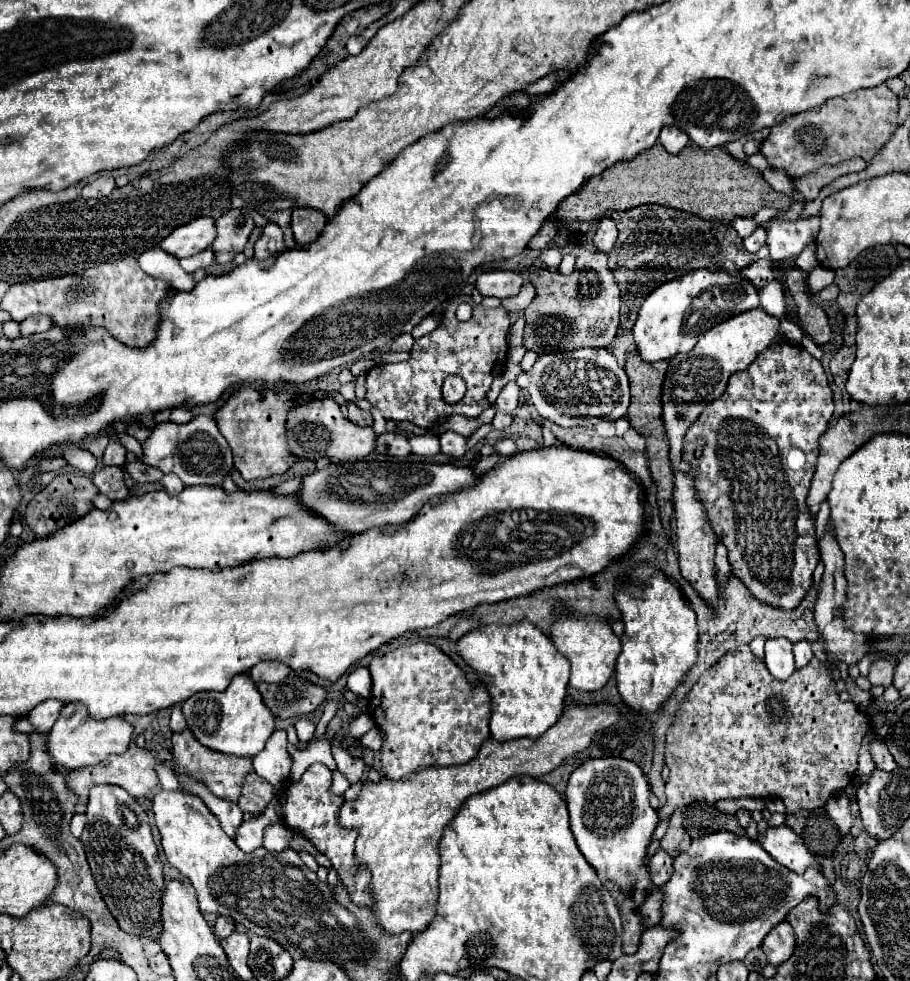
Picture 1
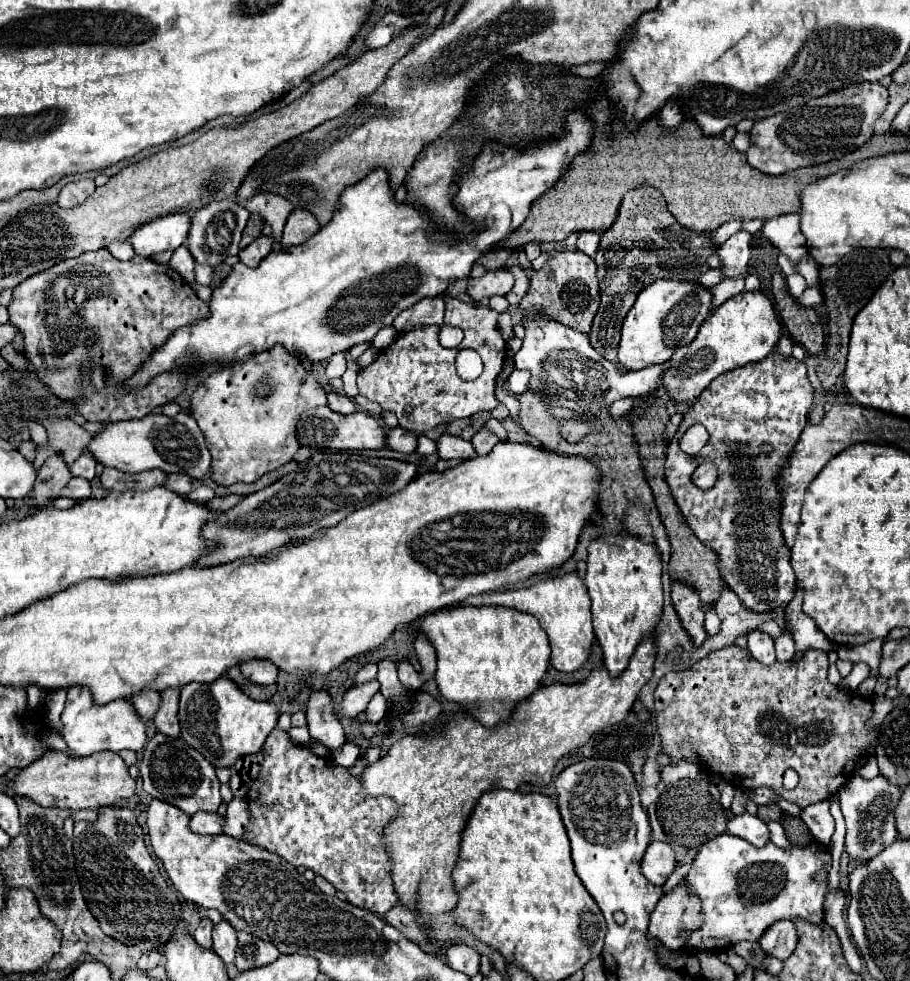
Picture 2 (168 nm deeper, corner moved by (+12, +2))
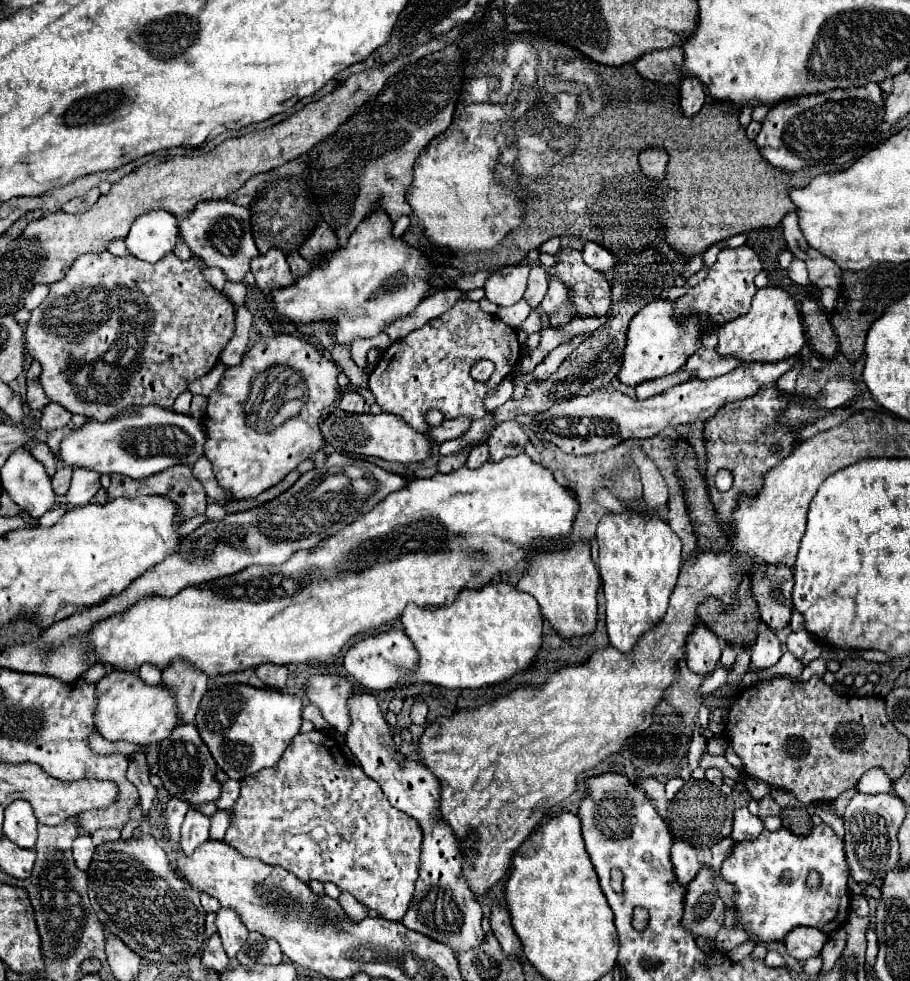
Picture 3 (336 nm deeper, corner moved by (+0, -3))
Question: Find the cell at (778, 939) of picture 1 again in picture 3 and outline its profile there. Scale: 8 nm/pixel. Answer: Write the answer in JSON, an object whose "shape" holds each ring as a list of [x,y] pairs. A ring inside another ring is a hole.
{"shape":[[[800,926],[794,928],[792,932],[788,932],[788,936],[784,938],[786,944],[786,952],[796,958],[796,960],[808,960],[820,954],[822,946],[826,944],[826,936],[816,930],[816,928],[808,928],[808,926]]]}

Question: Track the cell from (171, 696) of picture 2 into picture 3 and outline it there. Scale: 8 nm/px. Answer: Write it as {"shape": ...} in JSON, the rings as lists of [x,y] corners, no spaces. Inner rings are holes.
{"shape":[[[174,664],[162,674],[164,686],[174,694],[178,720],[182,724],[194,724],[200,698],[208,690],[208,676],[196,672],[196,668],[184,668],[184,664]]]}

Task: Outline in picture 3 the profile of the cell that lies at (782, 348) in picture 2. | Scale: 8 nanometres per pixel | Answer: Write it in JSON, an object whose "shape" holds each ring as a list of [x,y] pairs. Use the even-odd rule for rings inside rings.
{"shape":[[[792,366],[784,376],[780,376],[780,380],[776,382],[778,390],[786,392],[786,394],[792,394],[794,392],[794,386],[796,386],[796,378],[798,374],[802,372],[802,366]]]}

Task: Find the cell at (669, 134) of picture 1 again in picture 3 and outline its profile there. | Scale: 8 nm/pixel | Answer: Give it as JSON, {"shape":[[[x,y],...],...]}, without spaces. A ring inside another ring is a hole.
{"shape":[[[684,78],[682,88],[680,88],[680,104],[682,104],[684,116],[692,118],[696,112],[700,112],[704,102],[706,102],[706,92],[704,92],[704,86],[700,84],[700,80]]]}

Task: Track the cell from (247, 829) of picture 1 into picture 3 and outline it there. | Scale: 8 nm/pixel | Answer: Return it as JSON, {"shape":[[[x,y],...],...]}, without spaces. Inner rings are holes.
{"shape":[[[190,808],[182,824],[182,848],[192,854],[200,844],[210,840],[210,816]]]}

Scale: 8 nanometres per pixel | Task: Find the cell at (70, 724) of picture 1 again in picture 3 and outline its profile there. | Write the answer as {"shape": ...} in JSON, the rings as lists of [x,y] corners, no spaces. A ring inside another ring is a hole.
{"shape":[[[110,672],[96,682],[96,710],[94,728],[110,742],[130,742],[150,746],[162,742],[178,724],[174,698],[164,686],[144,684],[136,672]]]}

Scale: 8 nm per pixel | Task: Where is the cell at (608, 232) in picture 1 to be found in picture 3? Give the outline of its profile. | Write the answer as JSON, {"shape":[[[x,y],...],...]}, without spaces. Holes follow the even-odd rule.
{"shape":[[[586,242],[582,254],[584,254],[584,262],[598,272],[606,272],[616,264],[614,254],[596,242]]]}

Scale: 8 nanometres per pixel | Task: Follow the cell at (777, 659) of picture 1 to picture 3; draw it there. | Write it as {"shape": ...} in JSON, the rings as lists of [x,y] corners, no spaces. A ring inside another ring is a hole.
{"shape":[[[760,626],[760,632],[756,636],[756,642],[752,646],[752,668],[770,668],[774,666],[782,656],[782,646],[774,630],[768,626]]]}

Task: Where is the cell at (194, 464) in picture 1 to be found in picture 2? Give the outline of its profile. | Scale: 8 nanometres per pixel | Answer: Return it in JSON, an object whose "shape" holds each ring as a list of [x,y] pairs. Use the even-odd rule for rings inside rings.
{"shape":[[[184,411],[166,419],[162,413],[150,413],[142,419],[106,423],[104,429],[90,439],[88,451],[104,467],[114,467],[124,473],[162,469],[166,473],[186,473],[194,479],[202,479],[210,469],[210,453],[204,435],[196,419]]]}

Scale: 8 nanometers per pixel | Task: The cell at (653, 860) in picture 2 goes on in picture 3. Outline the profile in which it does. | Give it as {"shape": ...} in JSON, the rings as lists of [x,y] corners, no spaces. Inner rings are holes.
{"shape":[[[674,842],[672,844],[672,850],[670,850],[670,860],[672,860],[672,866],[674,866],[674,874],[676,874],[676,880],[678,884],[686,886],[700,870],[700,862],[698,862],[698,854],[696,850],[686,844],[686,842]]]}

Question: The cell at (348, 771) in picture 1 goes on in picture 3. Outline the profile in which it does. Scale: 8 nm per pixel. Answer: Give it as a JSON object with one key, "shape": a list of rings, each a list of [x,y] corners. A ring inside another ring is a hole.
{"shape":[[[310,676],[306,682],[306,694],[310,702],[320,708],[324,720],[328,720],[336,732],[346,736],[350,726],[348,702],[354,694],[354,684],[340,676]]]}

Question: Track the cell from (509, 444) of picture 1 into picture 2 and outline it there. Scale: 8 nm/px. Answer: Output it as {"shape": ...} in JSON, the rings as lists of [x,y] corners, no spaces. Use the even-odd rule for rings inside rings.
{"shape":[[[482,427],[482,429],[472,437],[472,445],[474,445],[474,449],[476,449],[478,455],[488,455],[498,441],[500,441],[500,439],[496,437],[496,433],[490,431],[490,429],[486,429],[486,427]]]}

